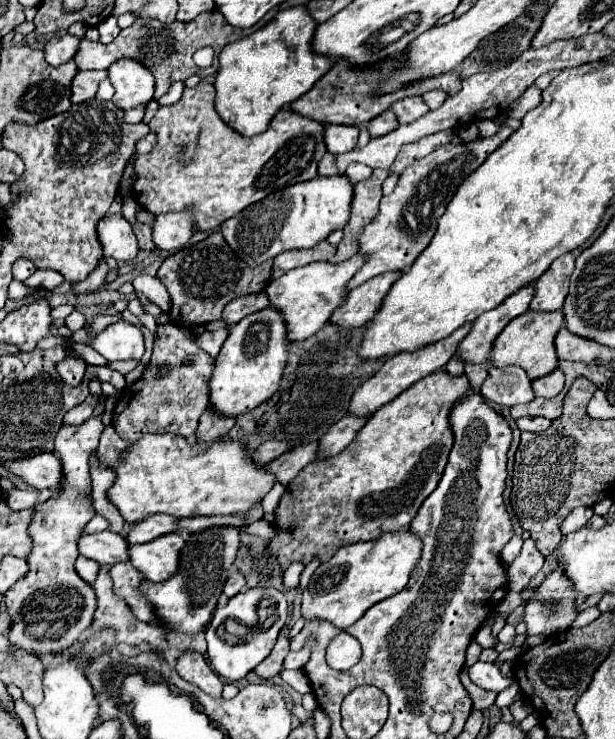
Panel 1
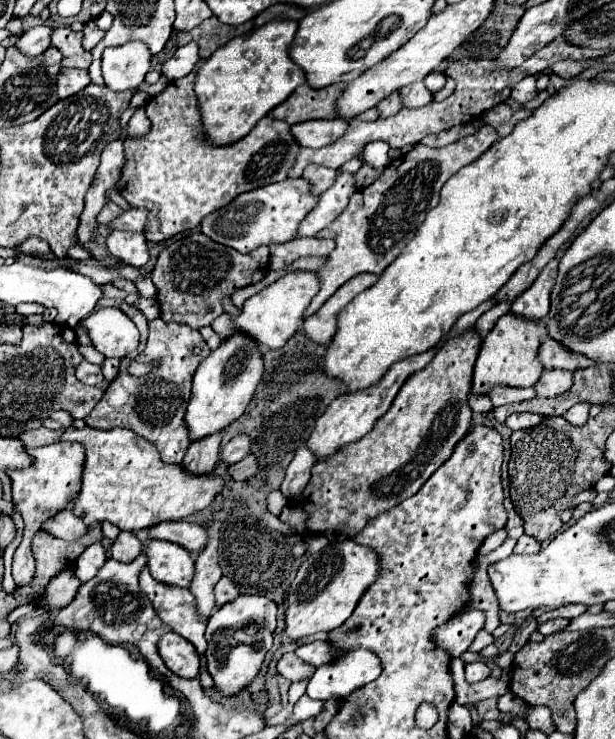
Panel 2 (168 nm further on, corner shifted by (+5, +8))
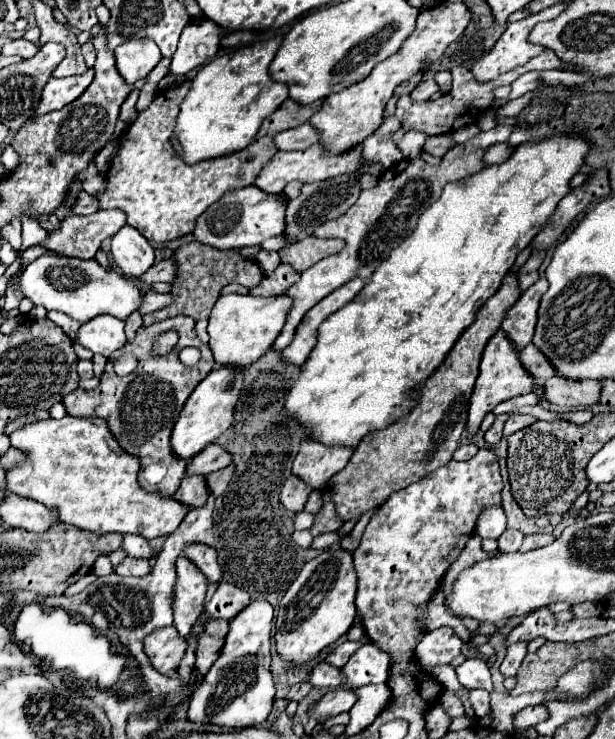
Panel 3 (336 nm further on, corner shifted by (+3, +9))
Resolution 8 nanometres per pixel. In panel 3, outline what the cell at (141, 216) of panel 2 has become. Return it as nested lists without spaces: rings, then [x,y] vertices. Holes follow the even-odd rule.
[[[98,210],[90,216],[68,216],[58,228],[48,232],[48,238],[40,242],[44,250],[72,256],[94,258],[102,240],[114,236],[126,224],[122,210]]]

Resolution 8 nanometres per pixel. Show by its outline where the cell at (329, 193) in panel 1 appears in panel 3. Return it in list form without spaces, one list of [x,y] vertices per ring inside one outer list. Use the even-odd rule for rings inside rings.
[[[256,186],[232,190],[214,202],[196,222],[196,240],[200,244],[218,248],[218,250],[236,250],[244,246],[258,246],[266,238],[280,236],[284,232],[284,214],[286,200],[282,196],[266,194]]]

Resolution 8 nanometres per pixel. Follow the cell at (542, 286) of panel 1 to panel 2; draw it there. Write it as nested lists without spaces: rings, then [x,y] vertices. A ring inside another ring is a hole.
[[[552,259],[542,273],[538,275],[538,279],[530,285],[528,291],[524,291],[512,305],[510,311],[526,317],[526,319],[542,319],[548,315],[550,311],[550,291],[554,287],[554,279],[558,275],[558,259]]]

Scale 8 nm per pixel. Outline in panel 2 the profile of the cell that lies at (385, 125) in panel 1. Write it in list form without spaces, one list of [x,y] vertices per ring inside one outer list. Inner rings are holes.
[[[392,93],[390,97],[382,99],[382,101],[376,105],[376,109],[378,109],[380,117],[392,117],[392,115],[396,115],[396,113],[402,109],[402,103],[400,103],[398,93]]]

